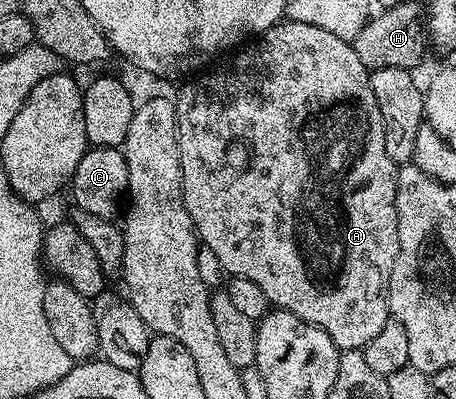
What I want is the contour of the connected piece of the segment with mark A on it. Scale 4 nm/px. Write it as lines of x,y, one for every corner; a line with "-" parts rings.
289,19
274,24
246,46
240,47
235,54
228,64
220,68
212,67
207,70
212,72
204,71
199,74
204,76
196,80
188,79
188,84
180,90
179,96
174,97
175,125
179,127
183,201
185,210
189,210
195,235
202,247
217,254
217,262
221,262
228,277
249,278
249,282
254,282
263,291
268,305
281,312
297,314
297,318
325,330
325,334
329,334
329,338
333,338
335,345
342,351
361,350
373,342
373,337
389,318
387,287
399,249
395,205
397,166
389,154
385,154
385,126
377,98
373,98
371,72
363,65
361,58
357,58
354,43
337,38
337,34
329,34
329,30
321,30
321,26
309,26
309,22

